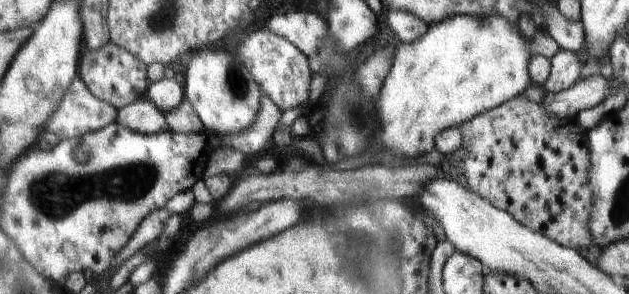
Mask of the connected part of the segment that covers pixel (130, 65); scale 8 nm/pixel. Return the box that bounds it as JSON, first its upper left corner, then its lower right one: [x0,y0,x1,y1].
[80,42,150,109]

